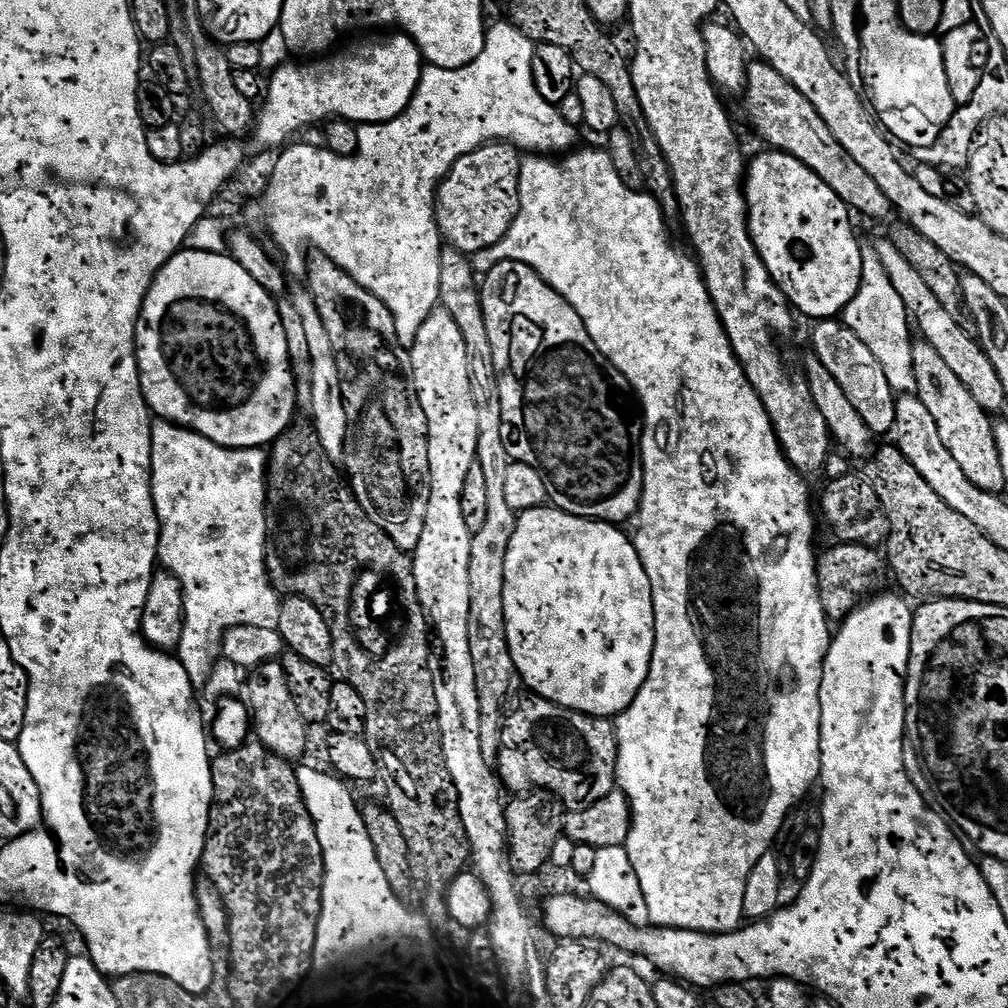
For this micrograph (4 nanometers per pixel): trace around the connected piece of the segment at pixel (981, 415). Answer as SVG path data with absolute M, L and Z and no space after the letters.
M916 342L911 345L911 351L914 378L917 380L915 394L937 422L943 445L950 450L955 461L962 466L962 474L966 474L974 486L987 492L1003 493L1006 485L1003 482L1002 458L998 458L998 442L994 438L993 417L975 402L961 379L950 370L932 345Z

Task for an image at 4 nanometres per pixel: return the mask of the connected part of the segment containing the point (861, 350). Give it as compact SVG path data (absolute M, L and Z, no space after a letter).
M843 319L822 320L815 327L812 332L811 351L820 359L822 366L826 366L830 374L834 374L834 382L842 386L846 398L850 398L850 403L854 405L855 419L860 419L857 421L874 434L891 433L895 426L898 396L892 391L890 382L886 382L886 374L882 371L882 366L878 366L878 358L870 354L866 342L862 342L862 338L854 334L854 330L846 327Z

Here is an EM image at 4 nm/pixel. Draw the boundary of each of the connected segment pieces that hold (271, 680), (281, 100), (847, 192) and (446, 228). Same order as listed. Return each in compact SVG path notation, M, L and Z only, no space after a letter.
M271 660L258 669L258 674L249 675L252 677L248 676L246 680L246 703L252 717L255 739L283 760L296 762L308 748L310 726L302 718L302 713L294 702L294 694L290 694L290 682L286 682L284 667L280 660Z
M395 35L360 44L341 56L329 55L324 58L329 60L282 65L273 74L272 81L267 81L254 120L257 142L264 148L279 149L287 145L293 139L291 136L302 131L307 124L323 125L339 118L359 126L385 124L388 120L398 118L416 93L422 57L410 37Z
M763 62L749 63L742 99L753 130L768 143L765 145L769 149L790 154L798 158L798 162L810 166L810 170L814 170L814 174L818 174L818 178L822 178L822 182L826 182L826 186L830 186L830 190L834 190L853 213L861 212L872 220L884 220L893 215L890 198L886 198L874 183L874 178L870 178L870 174L866 174L866 170L862 170L862 166L858 166L858 162L838 146L838 138L834 138L826 122L818 118L818 110L806 102L806 94L801 94L793 84L786 82L774 66Z
M511 142L483 144L458 158L436 190L436 224L443 243L459 252L484 252L510 230L520 209L518 182L522 156Z

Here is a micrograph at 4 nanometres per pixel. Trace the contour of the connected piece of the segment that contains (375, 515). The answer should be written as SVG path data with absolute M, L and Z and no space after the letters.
M319 254L307 257L306 287L318 306L318 314L322 314L322 322L326 322L326 334L330 334L330 343L334 345L342 373L342 402L346 402L348 423L348 441L342 461L346 479L370 522L374 522L374 526L382 526L382 530L394 538L394 546L411 554L416 551L426 526L426 506L430 502L430 450L426 414L412 387L408 369L410 360L405 345L396 336L394 314L386 310L377 296L354 282L346 270Z

